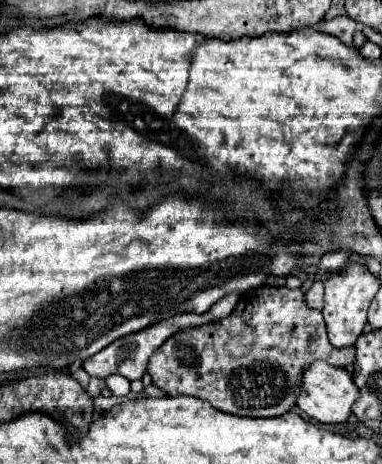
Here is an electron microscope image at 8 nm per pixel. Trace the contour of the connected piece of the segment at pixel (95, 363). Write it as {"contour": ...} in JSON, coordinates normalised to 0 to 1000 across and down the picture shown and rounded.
{"contour":[[[605,629],[605,634],[594,634],[589,642],[579,642],[579,647],[552,664],[552,672],[547,672],[542,681],[463,677],[463,681],[416,690],[416,694],[395,698],[395,703],[380,707],[380,711],[332,720],[332,724],[322,724],[317,733],[291,737],[280,750],[259,754],[249,767],[228,772],[228,776],[217,780],[217,793],[223,793],[223,802],[228,802],[233,810],[249,810],[249,815],[280,815],[280,810],[291,810],[291,806],[317,806],[317,810],[327,810],[332,819],[364,819],[364,815],[380,806],[380,797],[385,797],[385,776],[390,776],[390,767],[395,767],[453,716],[469,716],[474,707],[505,707],[505,703],[526,703],[526,698],[537,698],[537,694],[558,694],[558,690],[573,690],[573,685],[589,685],[589,681],[605,677],[605,668],[610,668],[610,659],[620,655],[620,647],[626,647],[626,634]]]}

